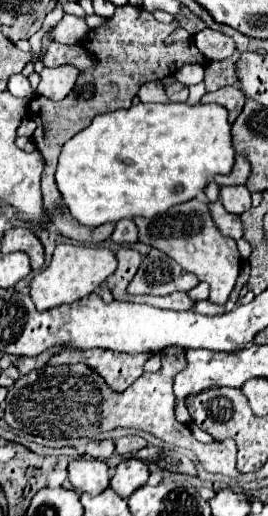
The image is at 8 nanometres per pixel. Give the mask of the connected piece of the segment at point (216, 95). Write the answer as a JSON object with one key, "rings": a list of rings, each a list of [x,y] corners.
{"rings":[[[236,85],[222,87],[222,89],[218,89],[214,93],[206,93],[202,97],[202,103],[218,103],[218,105],[226,107],[228,113],[230,113],[230,117],[228,117],[230,123],[234,123],[234,119],[240,115],[240,111],[244,107],[244,101],[246,101],[246,97],[242,95],[242,91]]]}

